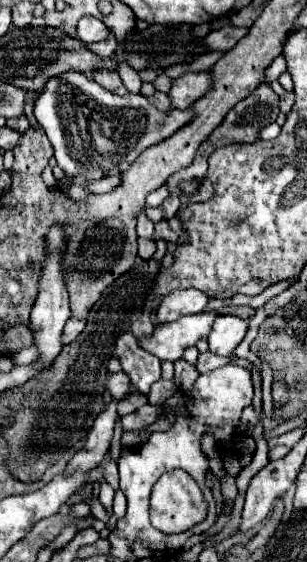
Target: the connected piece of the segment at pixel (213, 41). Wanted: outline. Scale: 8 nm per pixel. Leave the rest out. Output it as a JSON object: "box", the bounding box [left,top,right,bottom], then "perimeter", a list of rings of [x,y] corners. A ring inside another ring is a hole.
{"box":[205,26,249,50],"perimeter":[[[223,26],[219,30],[213,30],[207,34],[205,44],[209,44],[211,50],[231,50],[249,30],[247,28],[239,28],[239,26]]]}

